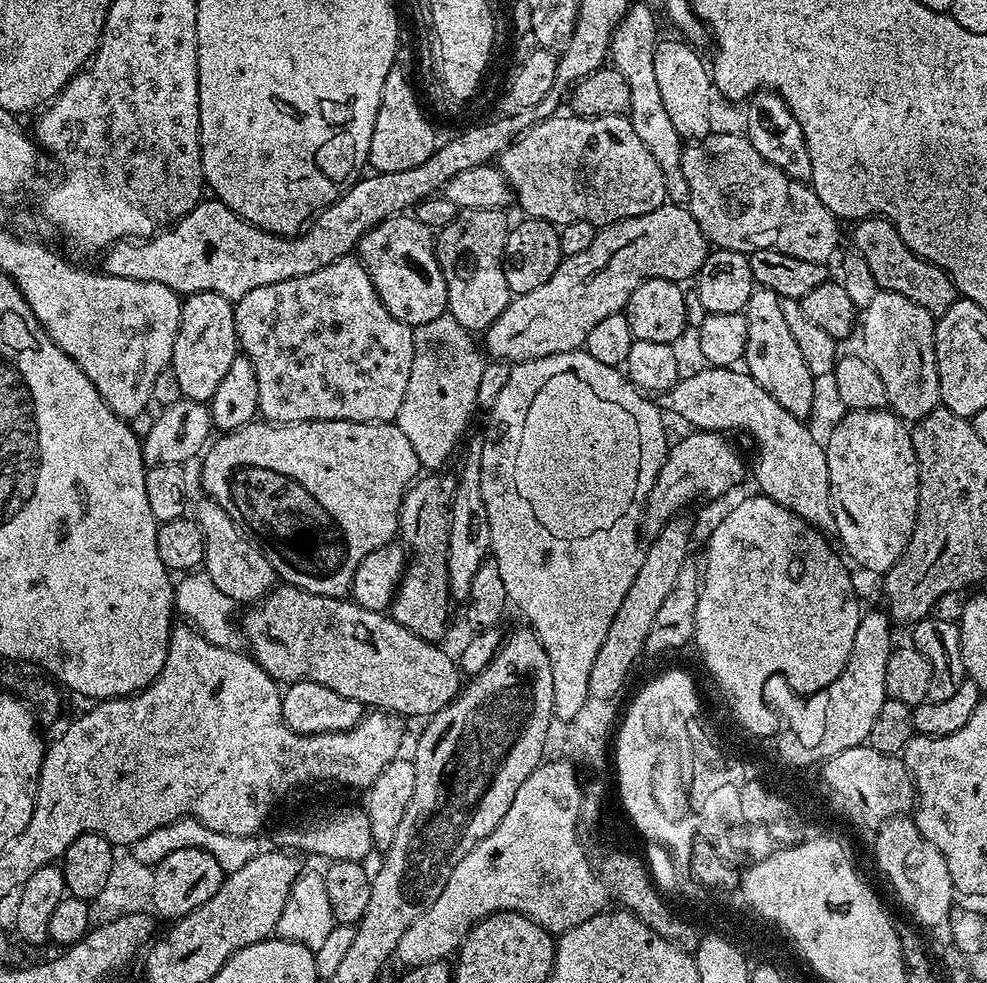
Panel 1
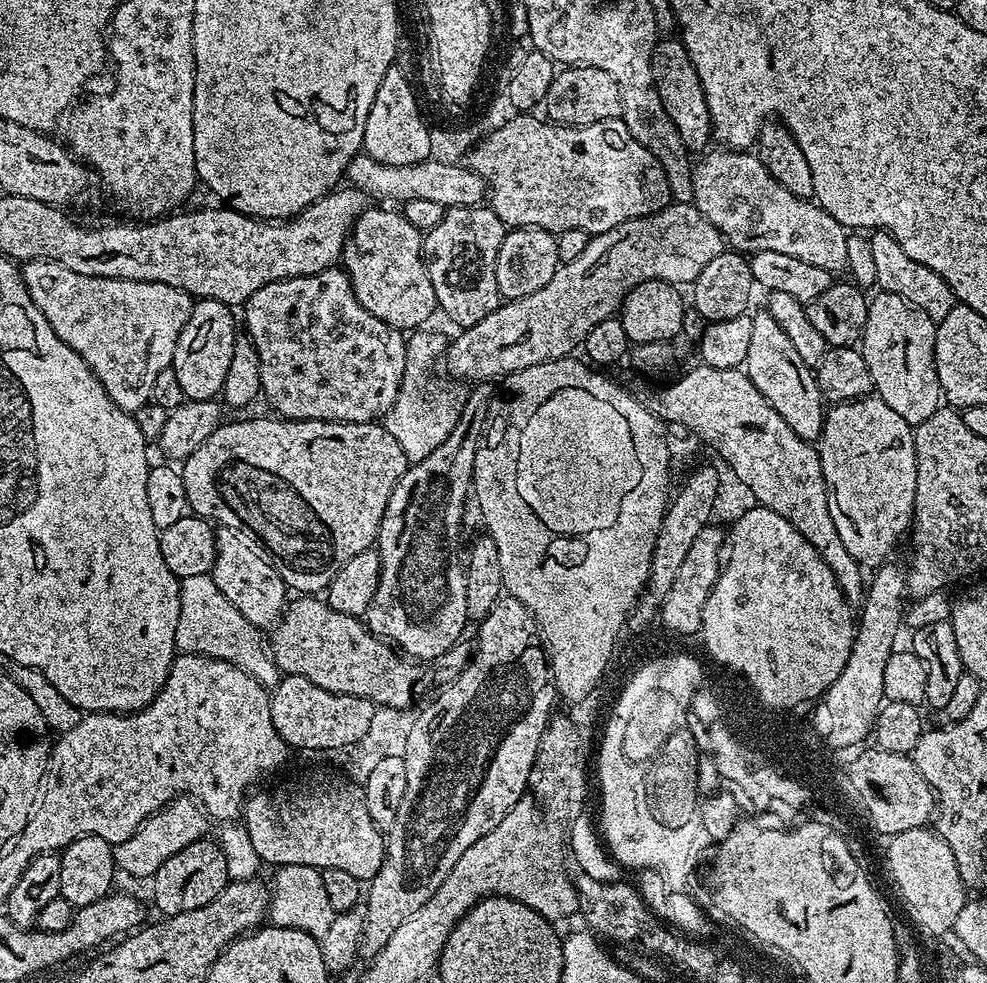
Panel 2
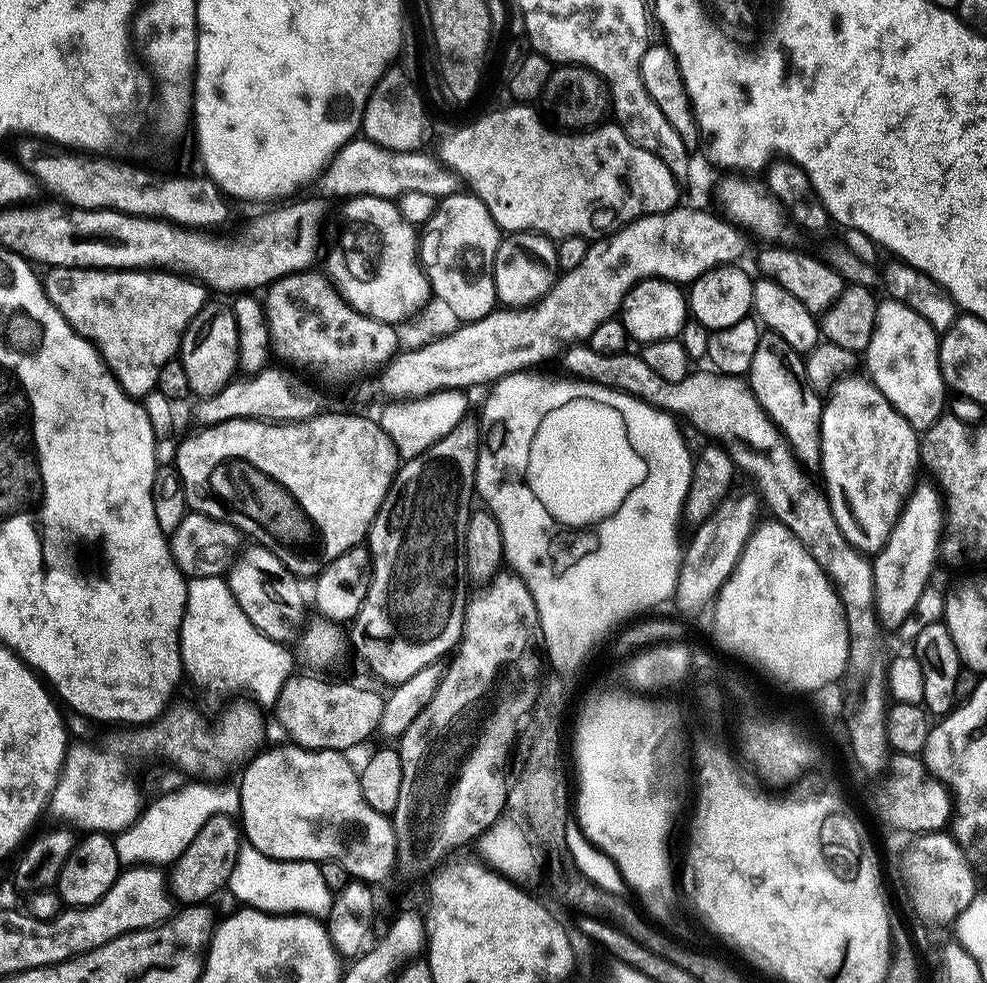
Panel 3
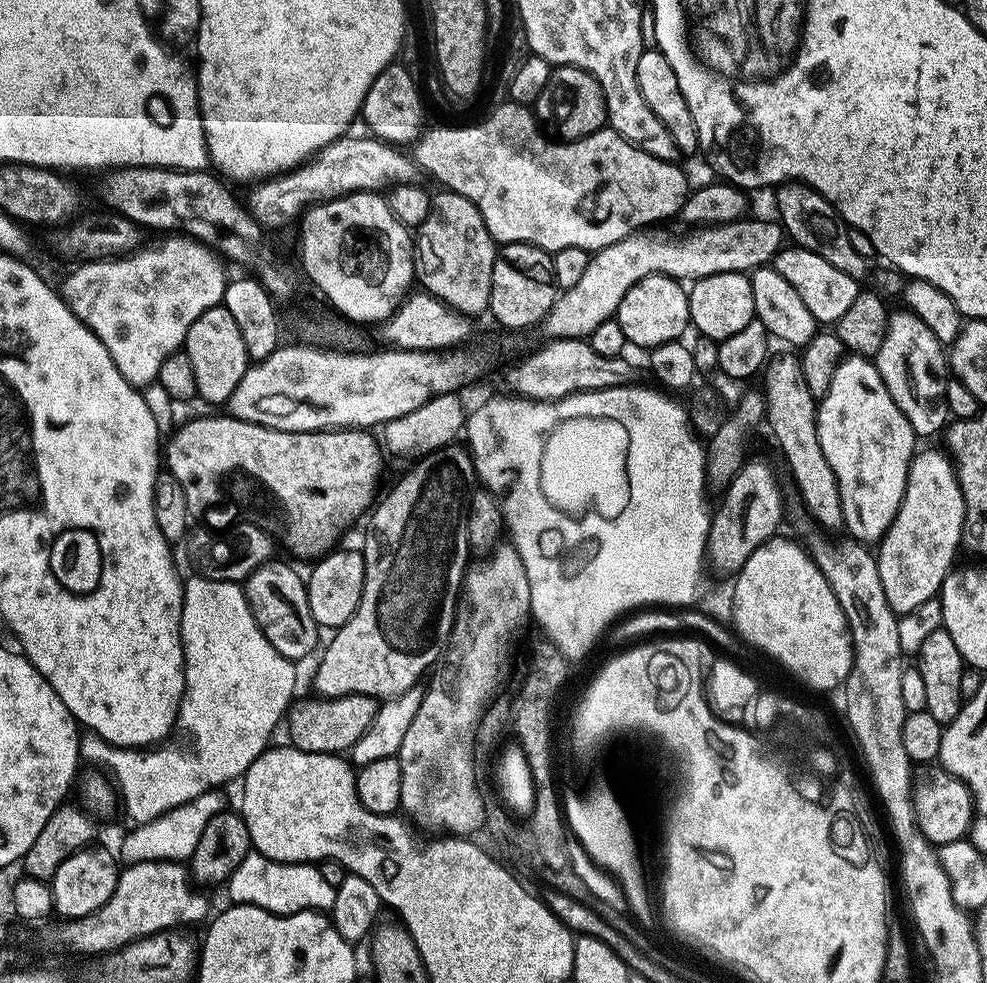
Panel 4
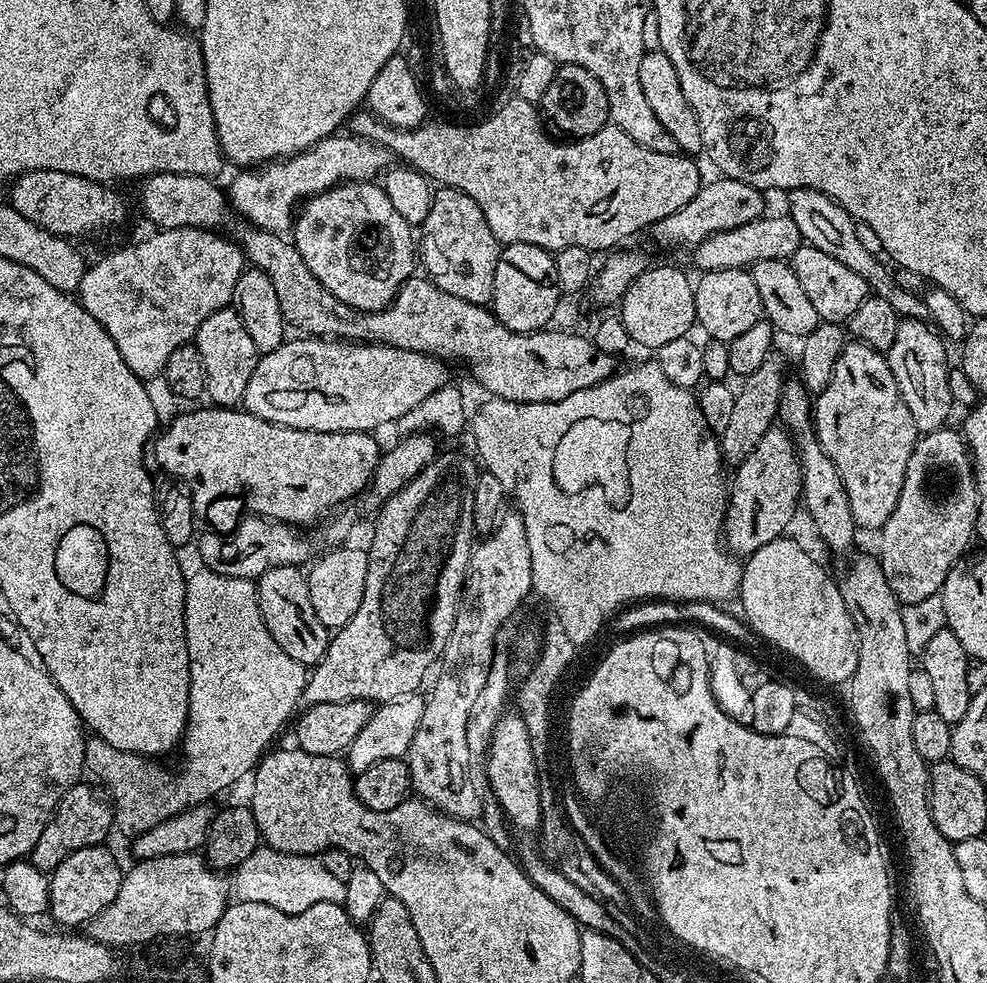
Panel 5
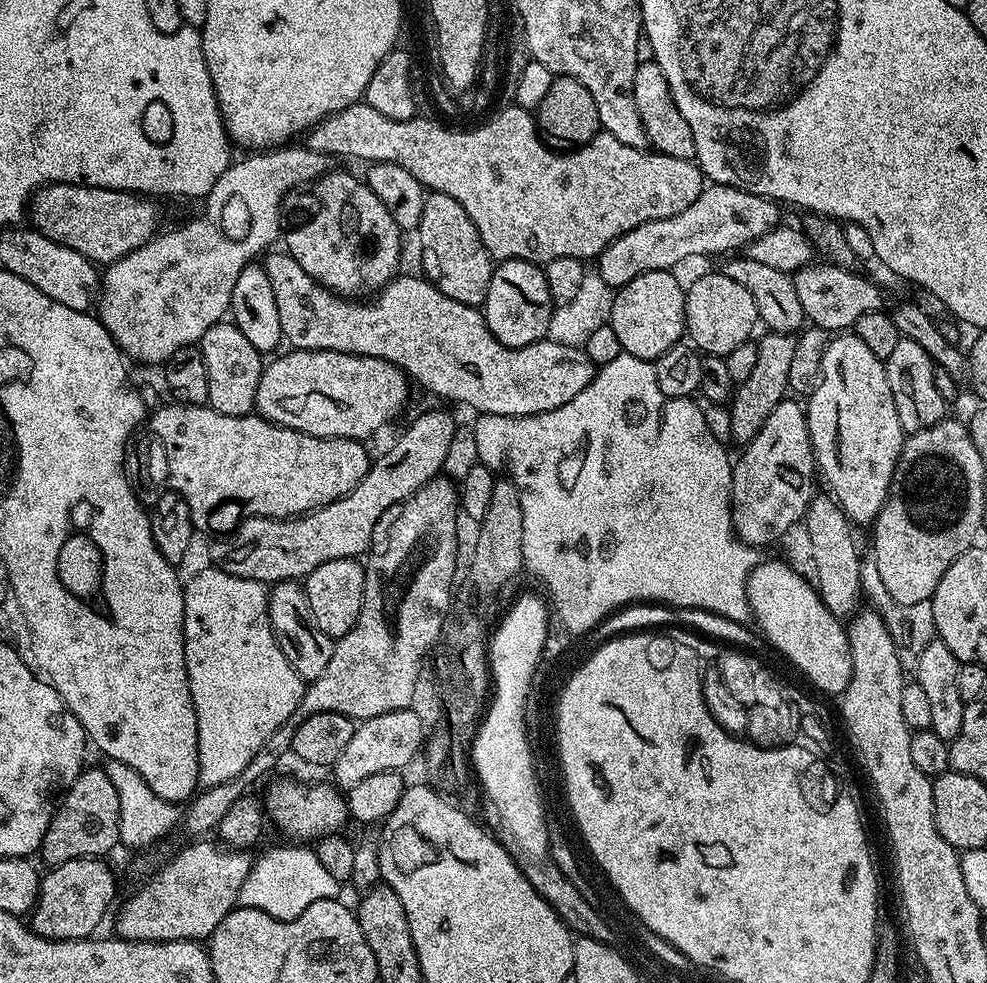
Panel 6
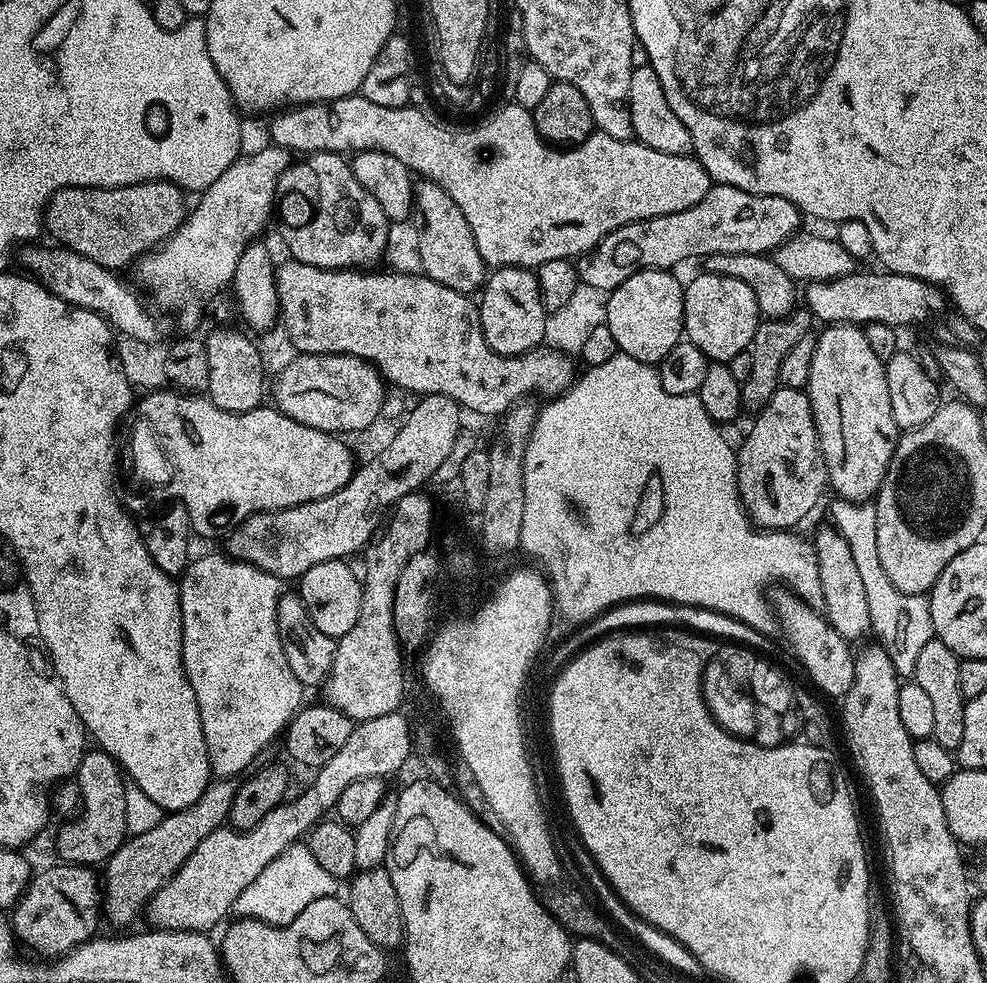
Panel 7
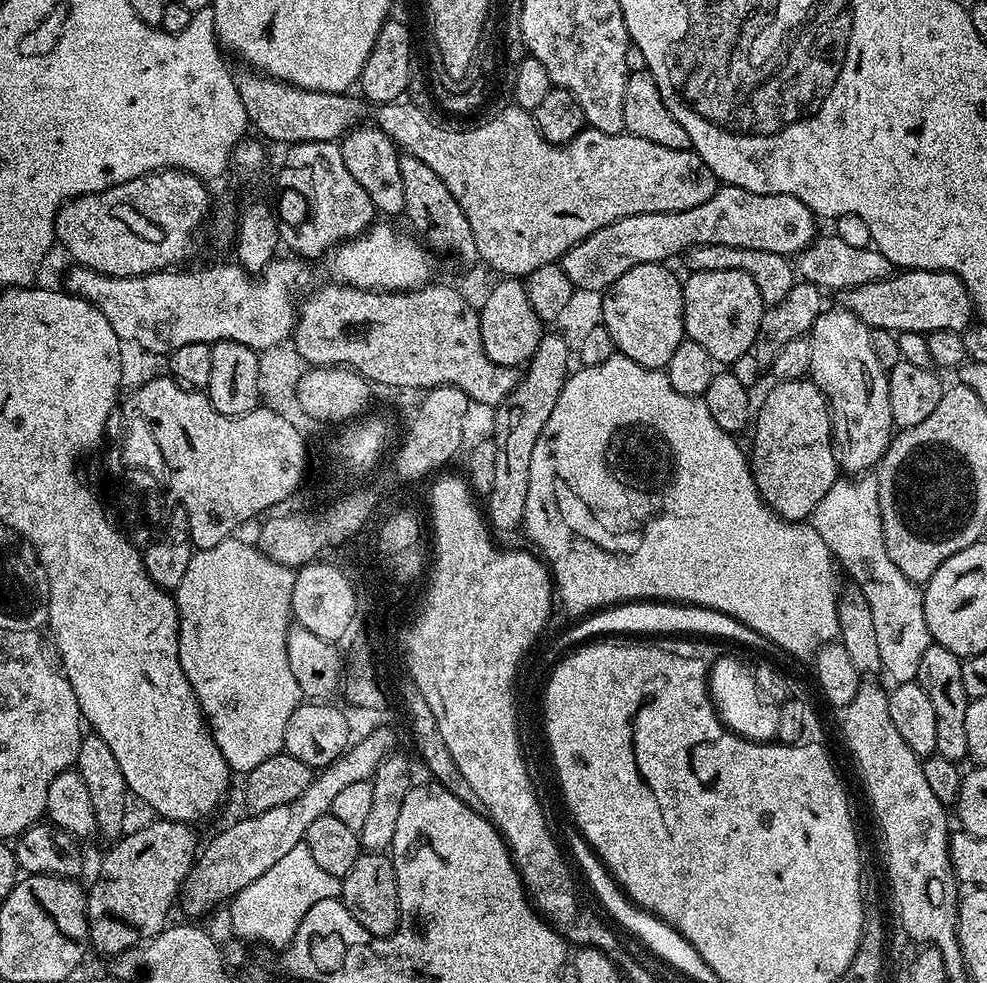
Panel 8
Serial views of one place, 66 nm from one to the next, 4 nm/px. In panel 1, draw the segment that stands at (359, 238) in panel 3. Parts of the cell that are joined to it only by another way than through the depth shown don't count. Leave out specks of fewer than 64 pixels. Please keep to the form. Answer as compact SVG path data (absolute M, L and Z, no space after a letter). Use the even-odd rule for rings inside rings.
M397 214L375 224L369 232L360 239L358 245L358 259L364 265L372 286L386 310L398 322L409 326L434 322L434 318L448 312L448 287L444 281L444 271L436 255L433 229L422 226L412 214Z

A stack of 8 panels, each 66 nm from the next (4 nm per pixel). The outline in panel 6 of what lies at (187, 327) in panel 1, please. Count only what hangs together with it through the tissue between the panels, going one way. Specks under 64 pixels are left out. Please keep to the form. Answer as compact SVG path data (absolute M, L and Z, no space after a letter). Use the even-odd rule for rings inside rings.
M221 322L212 324L206 334L202 334L199 345L202 358L206 360L206 378L210 382L208 391L207 407L213 408L218 414L230 414L231 416L246 416L255 409L255 390L259 384L262 369L262 353L254 350L250 346L250 341L246 339L246 334L238 330L234 322Z

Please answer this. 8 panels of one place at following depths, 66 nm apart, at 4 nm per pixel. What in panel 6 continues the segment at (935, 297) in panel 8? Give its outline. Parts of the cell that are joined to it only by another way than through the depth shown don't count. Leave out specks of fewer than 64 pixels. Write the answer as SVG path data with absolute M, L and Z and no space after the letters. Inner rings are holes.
M813 262L795 272L792 281L798 290L798 302L802 302L805 317L815 327L824 328L829 334L840 334L855 326L862 314L881 311L879 286L857 272L831 262Z

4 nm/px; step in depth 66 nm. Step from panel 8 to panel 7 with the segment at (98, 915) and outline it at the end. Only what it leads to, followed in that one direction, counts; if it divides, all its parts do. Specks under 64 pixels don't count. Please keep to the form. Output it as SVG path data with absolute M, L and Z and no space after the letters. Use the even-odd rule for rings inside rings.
M213 779L194 806L161 815L154 830L129 836L122 847L106 861L102 868L102 912L107 919L109 916L120 927L117 929L131 929L131 924L139 916L141 919L145 915L154 894L158 894L160 887L179 870L186 858L194 854L198 845L209 834L214 834L214 830L229 823L228 815L236 797L237 787L235 779Z

